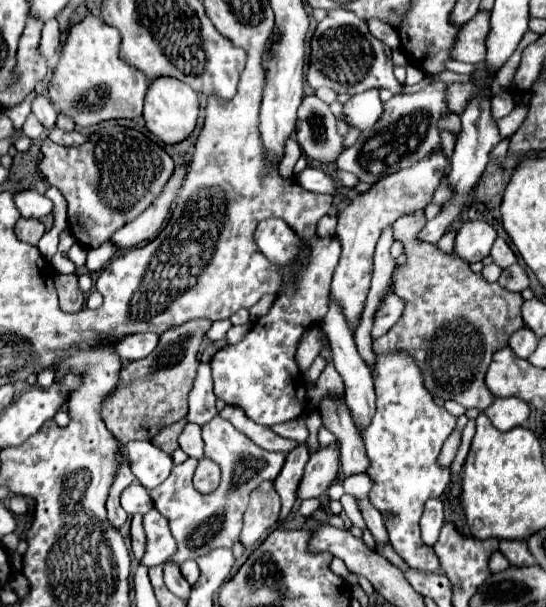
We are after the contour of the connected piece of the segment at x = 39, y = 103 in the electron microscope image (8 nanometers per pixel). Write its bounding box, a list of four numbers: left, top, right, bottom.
[33,94,57,128]

